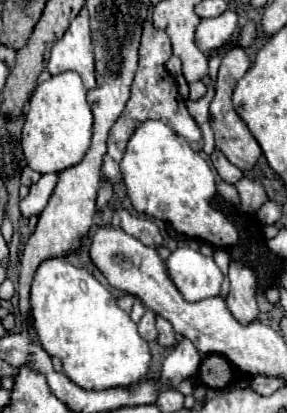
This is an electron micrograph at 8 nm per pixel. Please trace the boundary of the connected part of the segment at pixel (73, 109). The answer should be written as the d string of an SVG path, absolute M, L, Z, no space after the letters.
M74 71L54 75L36 85L22 129L22 151L30 169L38 173L60 173L84 157L92 137L92 111L86 93L80 75Z

